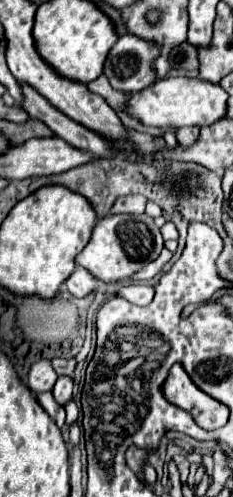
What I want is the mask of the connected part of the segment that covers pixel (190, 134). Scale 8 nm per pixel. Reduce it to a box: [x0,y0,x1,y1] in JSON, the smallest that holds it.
[177,125,199,145]

